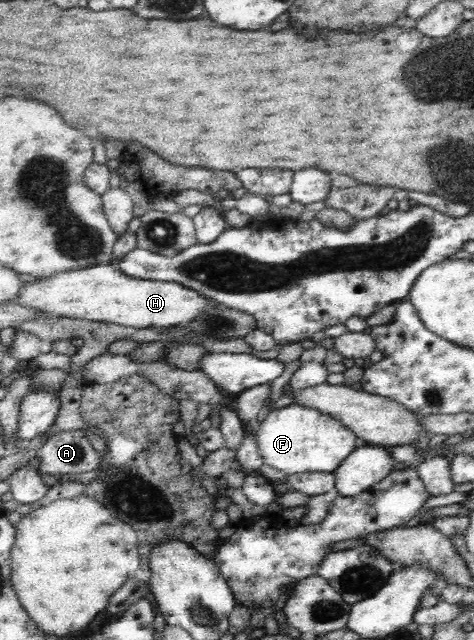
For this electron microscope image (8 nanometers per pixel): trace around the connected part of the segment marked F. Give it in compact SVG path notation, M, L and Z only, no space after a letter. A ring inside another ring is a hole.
M290 404L273 409L260 422L256 433L257 446L267 466L284 474L301 472L334 472L355 449L357 435L330 415L323 415L311 408Z

